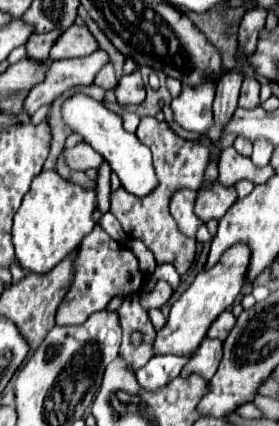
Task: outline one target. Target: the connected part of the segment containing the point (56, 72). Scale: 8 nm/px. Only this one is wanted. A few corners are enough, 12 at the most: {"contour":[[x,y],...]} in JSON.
{"contour":[[106,51],[52,61],[48,77],[30,89],[34,113],[66,91],[90,85],[108,63]]}

